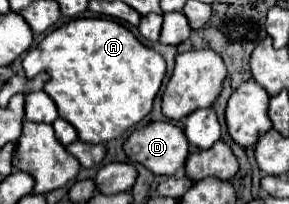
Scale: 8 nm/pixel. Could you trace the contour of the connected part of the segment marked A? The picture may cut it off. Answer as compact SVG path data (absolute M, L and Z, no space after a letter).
M73 19L53 29L35 49L23 57L23 69L27 77L37 73L49 73L49 81L43 91L55 101L59 117L69 121L83 143L107 143L109 139L121 137L129 127L137 125L153 107L153 99L165 77L165 59L145 47L129 29L111 19Z

